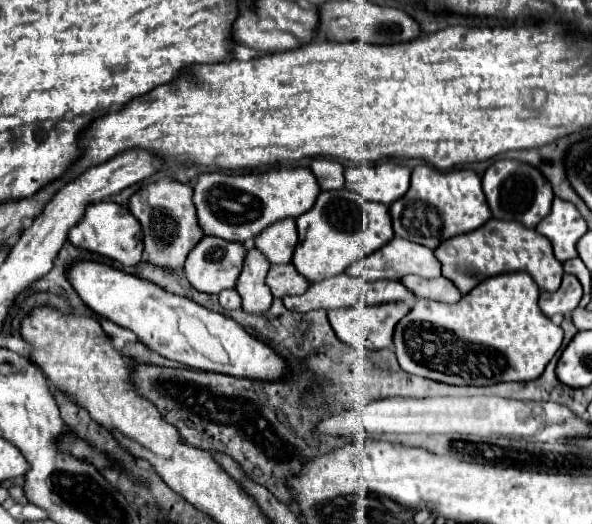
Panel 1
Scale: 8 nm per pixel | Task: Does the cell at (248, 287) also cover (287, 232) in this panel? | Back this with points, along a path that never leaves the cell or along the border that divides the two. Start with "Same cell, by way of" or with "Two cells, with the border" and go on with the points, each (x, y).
Two cells, with the border (253, 241), (254, 246), (267, 258), (267, 261), (269, 261), (269, 263), (272, 264)

